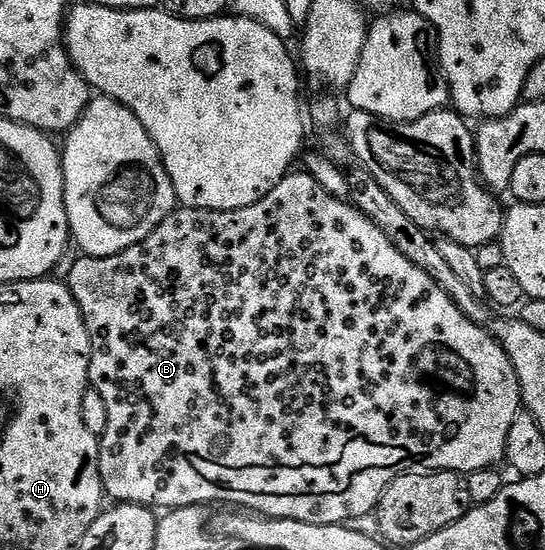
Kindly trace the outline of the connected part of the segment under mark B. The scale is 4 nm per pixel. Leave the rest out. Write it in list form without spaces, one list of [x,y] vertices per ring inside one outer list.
[[[292,172],[282,178],[257,204],[249,204],[249,208],[236,210],[189,210],[177,208],[145,240],[133,244],[133,248],[125,248],[125,252],[117,252],[108,258],[76,257],[71,264],[71,270],[65,275],[67,286],[73,292],[73,300],[83,313],[83,319],[91,341],[91,363],[89,364],[89,386],[105,400],[105,408],[109,415],[109,424],[105,424],[105,432],[99,438],[99,471],[103,481],[103,492],[108,499],[119,504],[146,506],[158,508],[166,512],[182,506],[197,506],[212,504],[211,502],[232,502],[232,507],[246,508],[259,516],[268,518],[288,518],[289,520],[305,520],[305,524],[349,524],[354,518],[360,518],[372,513],[378,506],[385,488],[397,476],[412,472],[430,472],[433,470],[454,470],[457,474],[468,476],[477,470],[490,470],[498,467],[504,461],[509,440],[509,428],[513,428],[513,420],[521,413],[521,388],[517,380],[517,372],[513,372],[513,364],[503,351],[503,345],[492,336],[490,329],[484,328],[478,322],[471,322],[453,304],[453,300],[433,280],[433,276],[425,276],[413,260],[405,260],[393,244],[389,244],[389,236],[373,224],[350,201],[335,199],[321,188],[314,176],[306,172]]]

